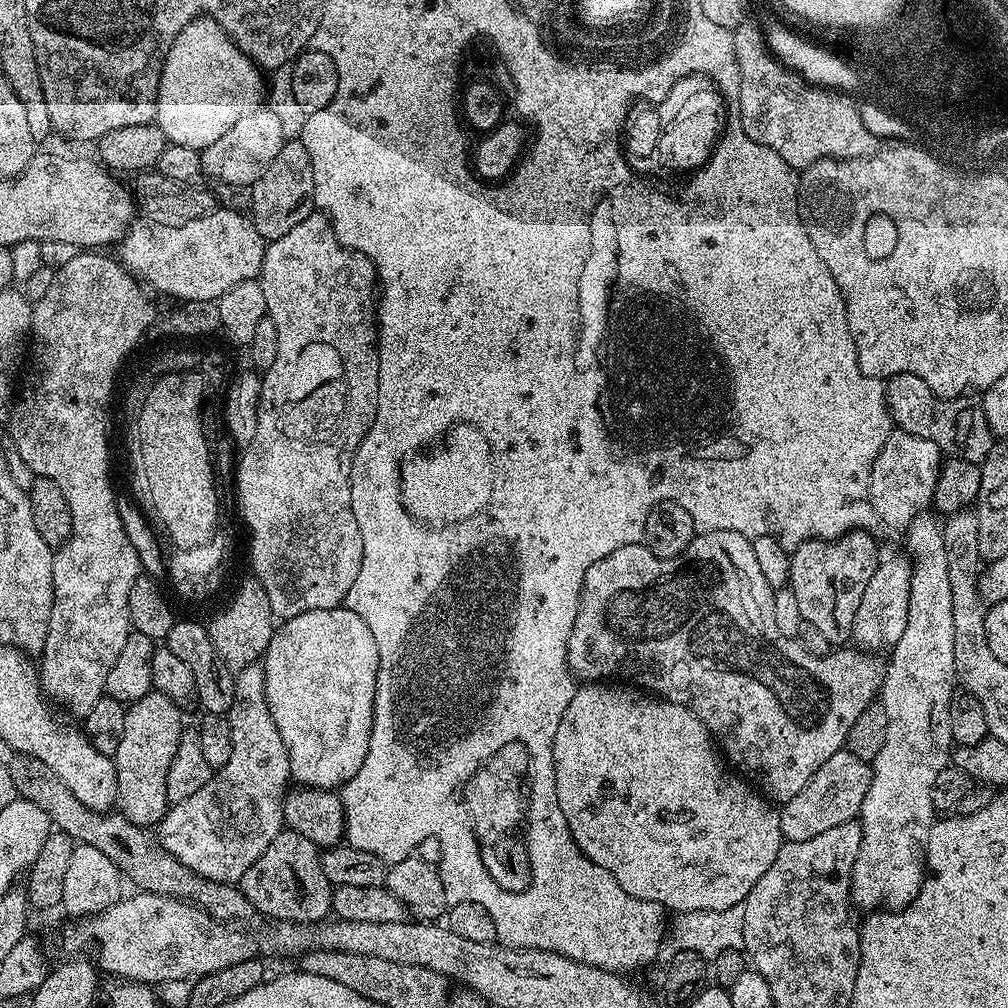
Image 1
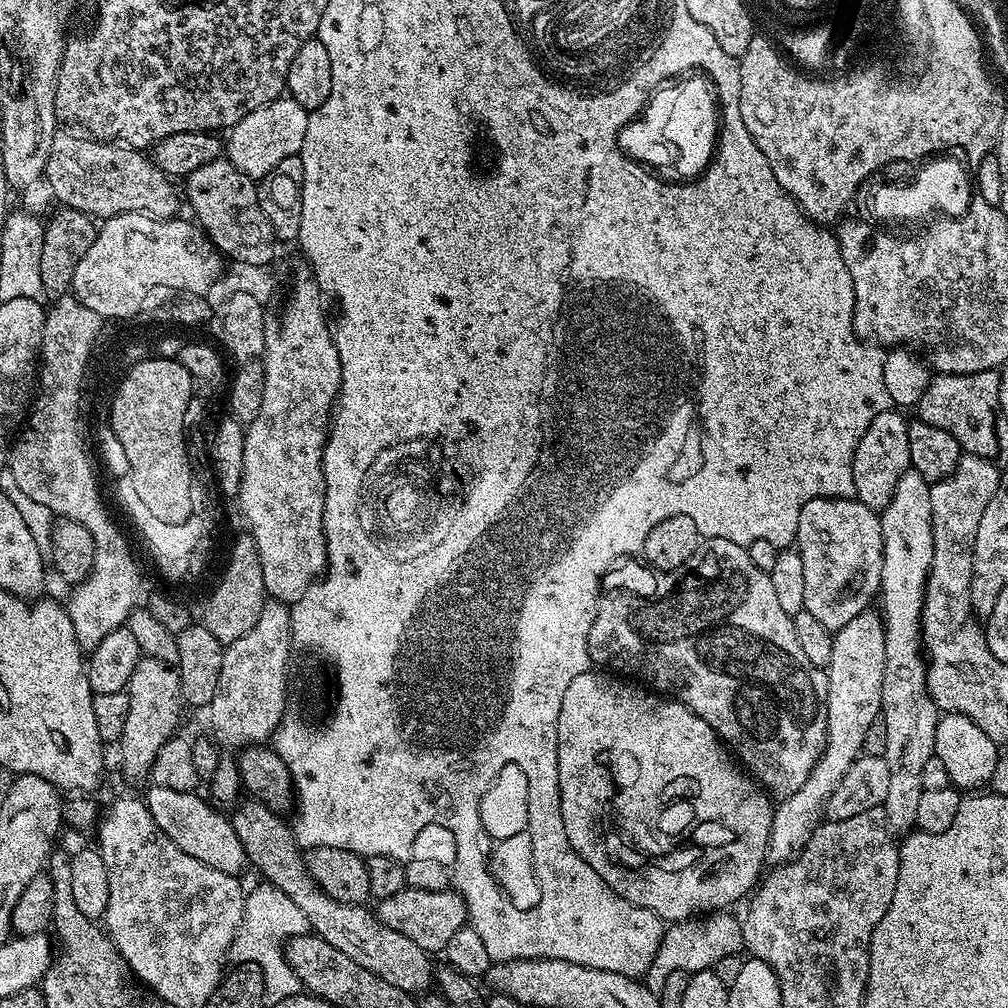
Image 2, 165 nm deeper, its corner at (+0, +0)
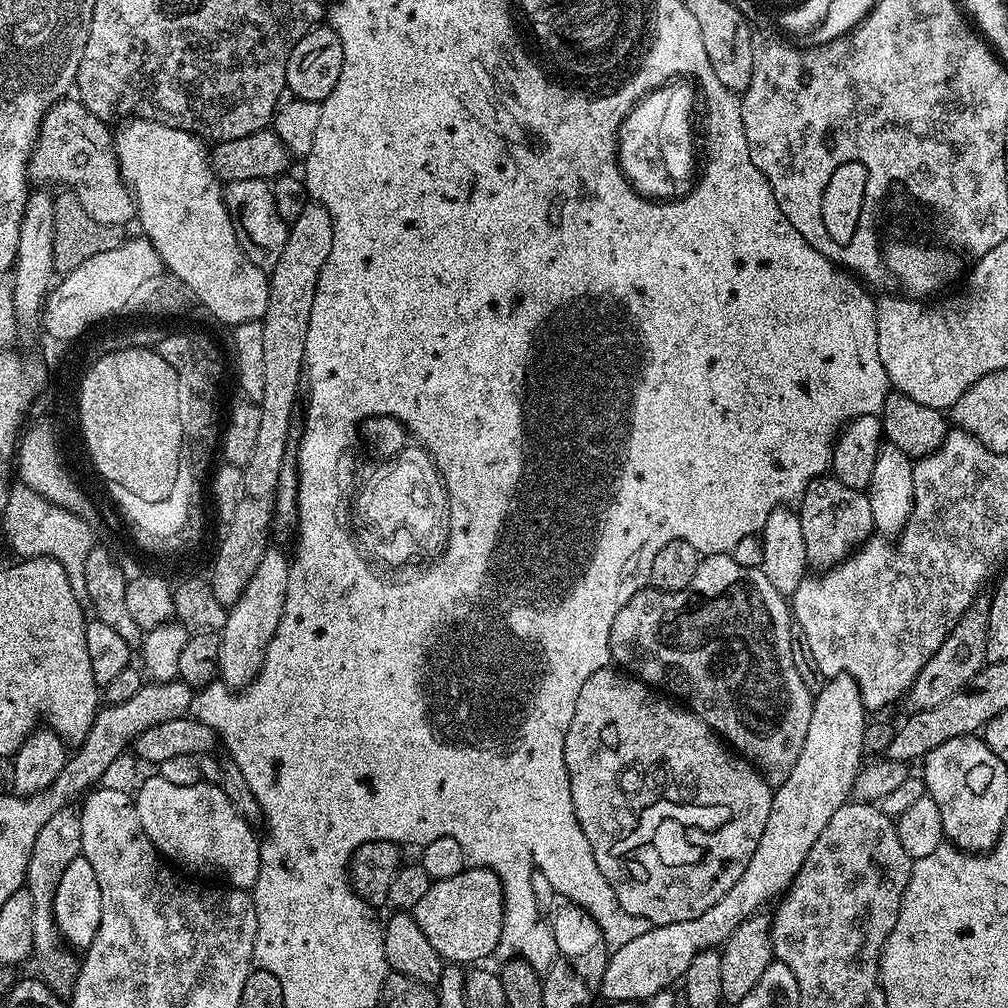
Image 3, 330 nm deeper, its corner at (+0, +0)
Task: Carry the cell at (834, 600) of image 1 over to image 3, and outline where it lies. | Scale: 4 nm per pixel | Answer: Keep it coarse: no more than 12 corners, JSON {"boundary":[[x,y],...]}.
{"boundary":[[832,474],[798,501],[808,563],[827,570],[874,532],[867,491]]}

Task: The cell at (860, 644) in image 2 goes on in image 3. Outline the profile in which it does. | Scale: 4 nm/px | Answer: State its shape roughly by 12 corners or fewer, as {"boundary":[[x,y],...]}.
{"boundary":[[854,678],[810,730],[742,878],[615,949],[605,1001],[648,1002],[787,892],[865,759]]}

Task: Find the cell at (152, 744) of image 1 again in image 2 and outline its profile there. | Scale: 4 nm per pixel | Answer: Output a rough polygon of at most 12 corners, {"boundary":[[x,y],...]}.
{"boundary":[[144,656],[118,742],[128,780],[149,779],[180,724],[180,673]]}

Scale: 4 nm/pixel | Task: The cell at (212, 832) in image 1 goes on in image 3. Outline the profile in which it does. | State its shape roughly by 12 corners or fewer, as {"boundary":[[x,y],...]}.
{"boundary":[[270,546],[228,608],[219,679],[247,688],[286,602],[289,563]]}

